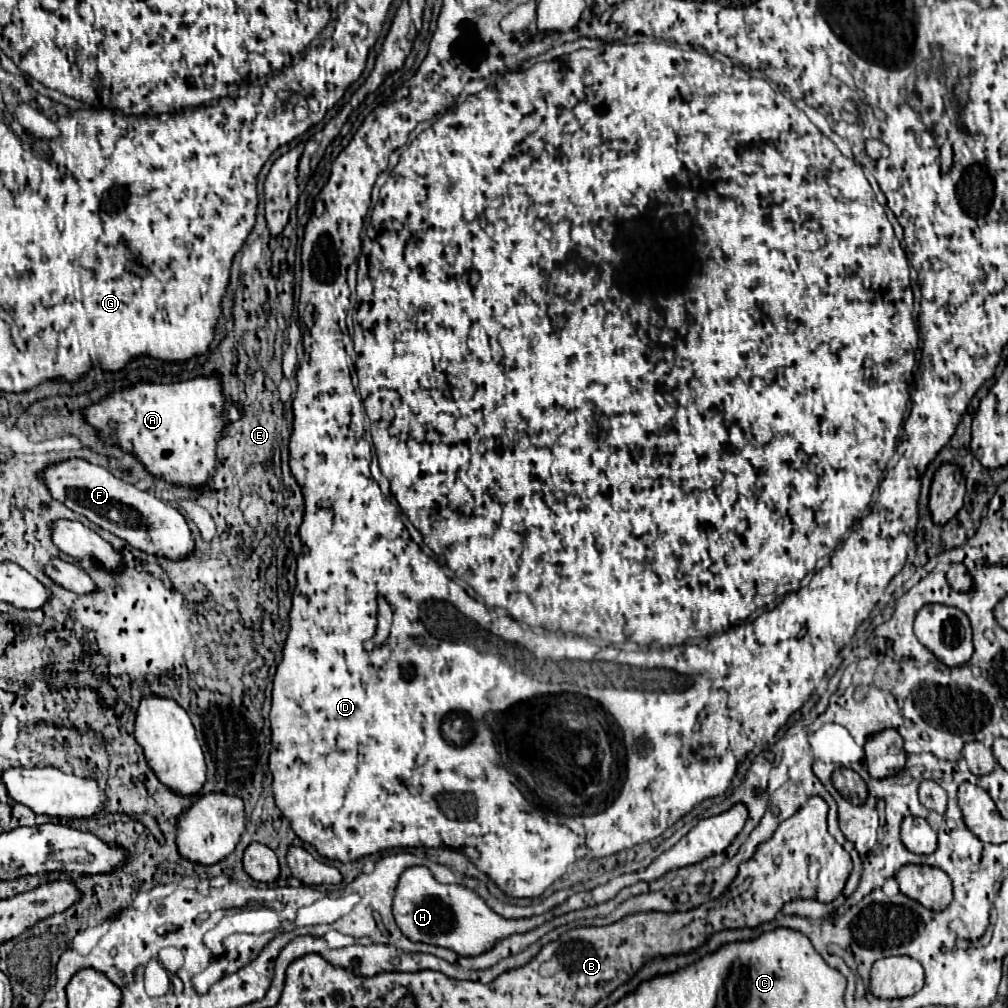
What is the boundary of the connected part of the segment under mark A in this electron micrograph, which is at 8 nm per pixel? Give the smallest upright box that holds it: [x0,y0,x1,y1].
[84,376,242,488]

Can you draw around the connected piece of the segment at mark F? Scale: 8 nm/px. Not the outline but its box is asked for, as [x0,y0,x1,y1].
[46,458,194,558]

